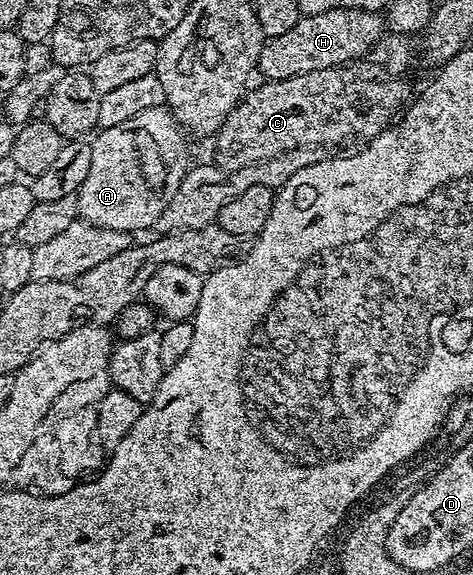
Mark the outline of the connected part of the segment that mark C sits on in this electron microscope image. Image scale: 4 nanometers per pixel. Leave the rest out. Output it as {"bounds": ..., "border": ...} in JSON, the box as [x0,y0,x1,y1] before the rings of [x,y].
{"bounds":[214,69,409,173],"border":[[[327,69],[326,71],[314,71],[310,75],[294,75],[294,79],[282,79],[281,81],[264,81],[256,90],[245,92],[240,102],[226,115],[226,119],[220,124],[220,130],[214,135],[216,141],[216,165],[224,173],[233,173],[242,167],[256,165],[259,161],[269,161],[271,157],[282,156],[284,153],[293,153],[299,149],[319,150],[319,145],[344,145],[347,141],[360,141],[367,143],[388,128],[401,116],[402,110],[409,104],[408,85],[404,79],[388,79],[392,81],[343,81],[340,69]]]}

